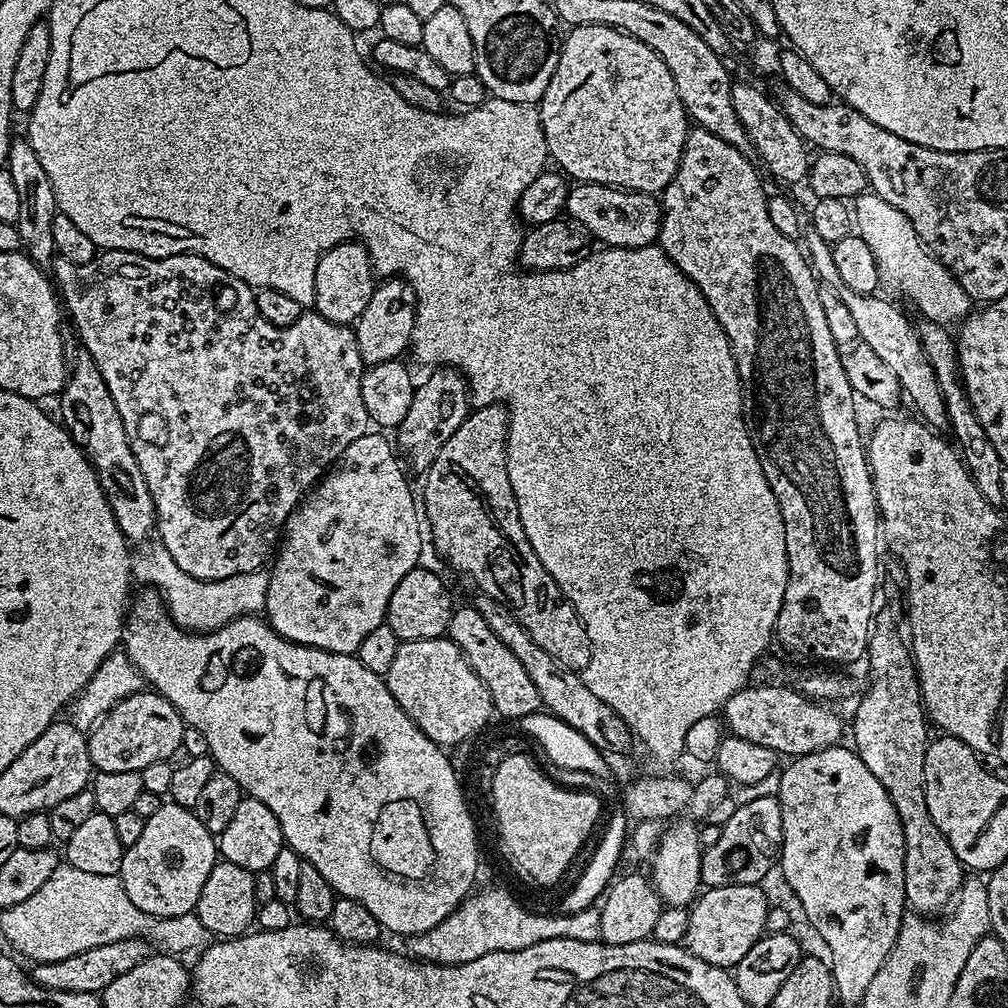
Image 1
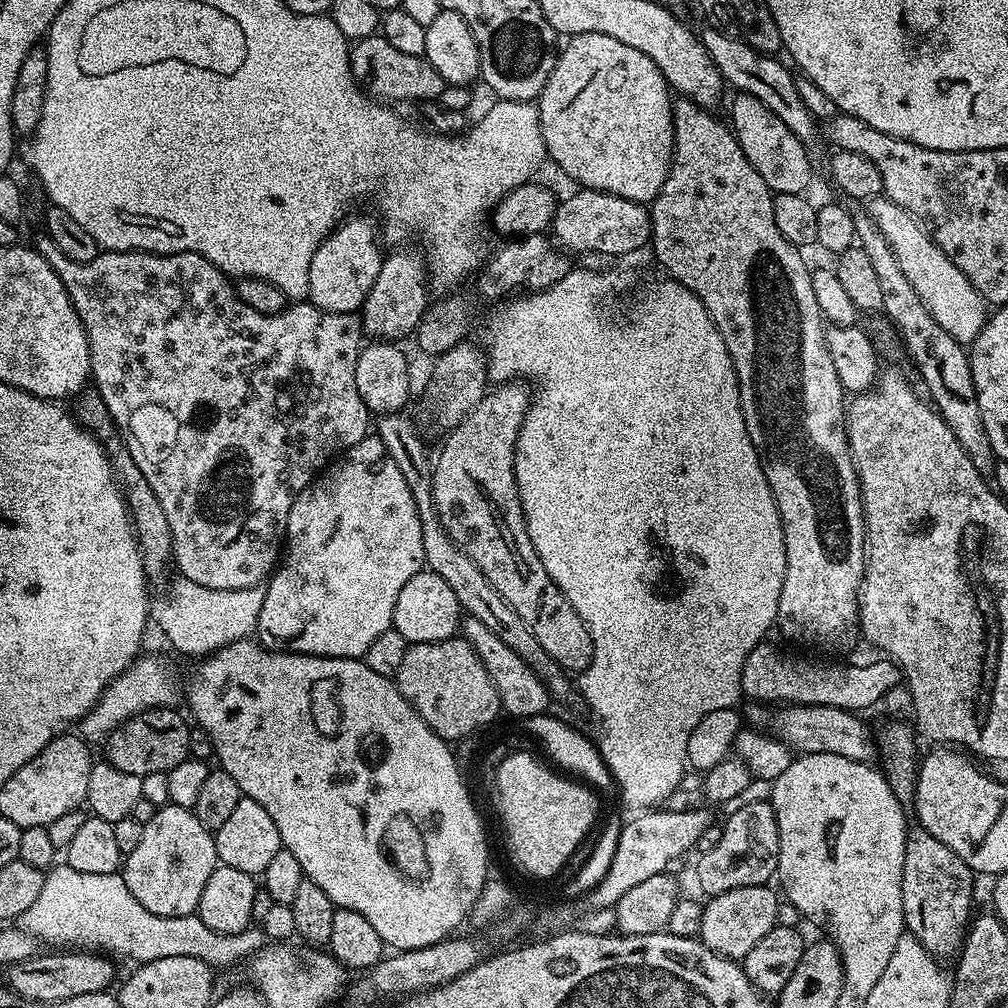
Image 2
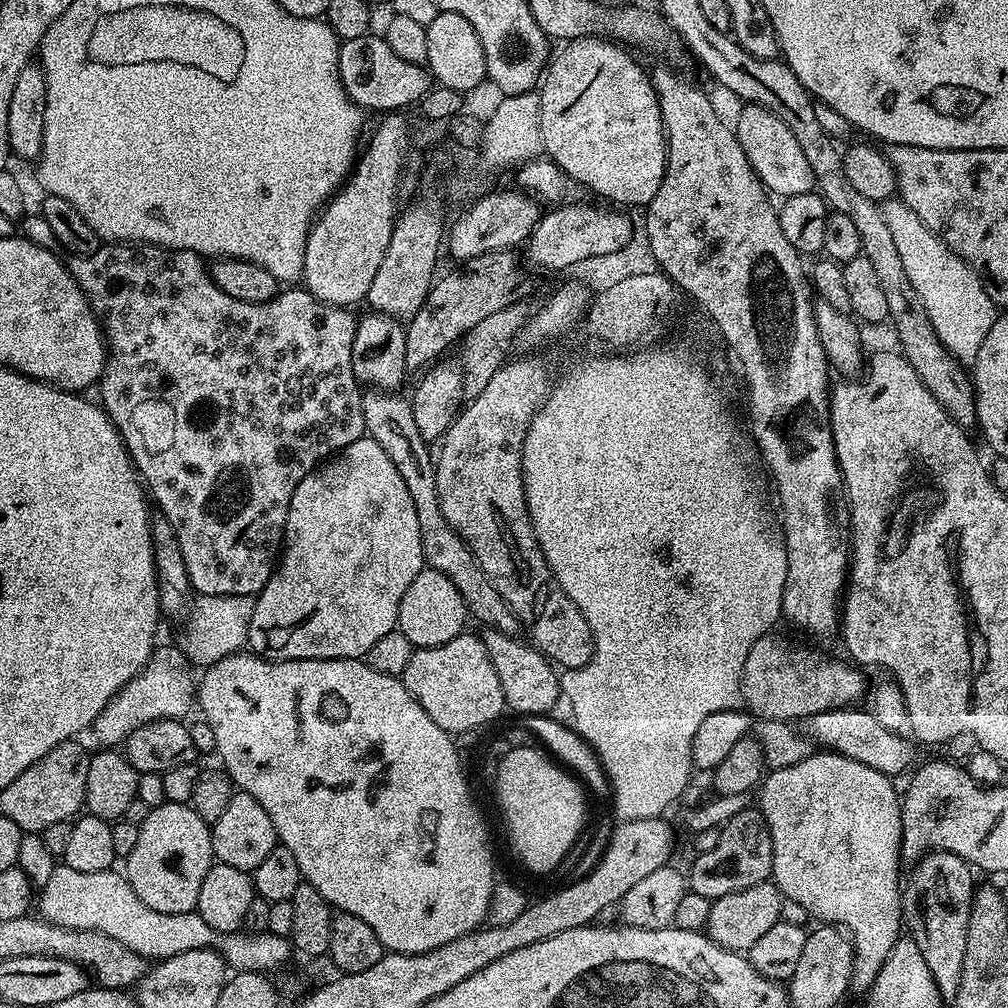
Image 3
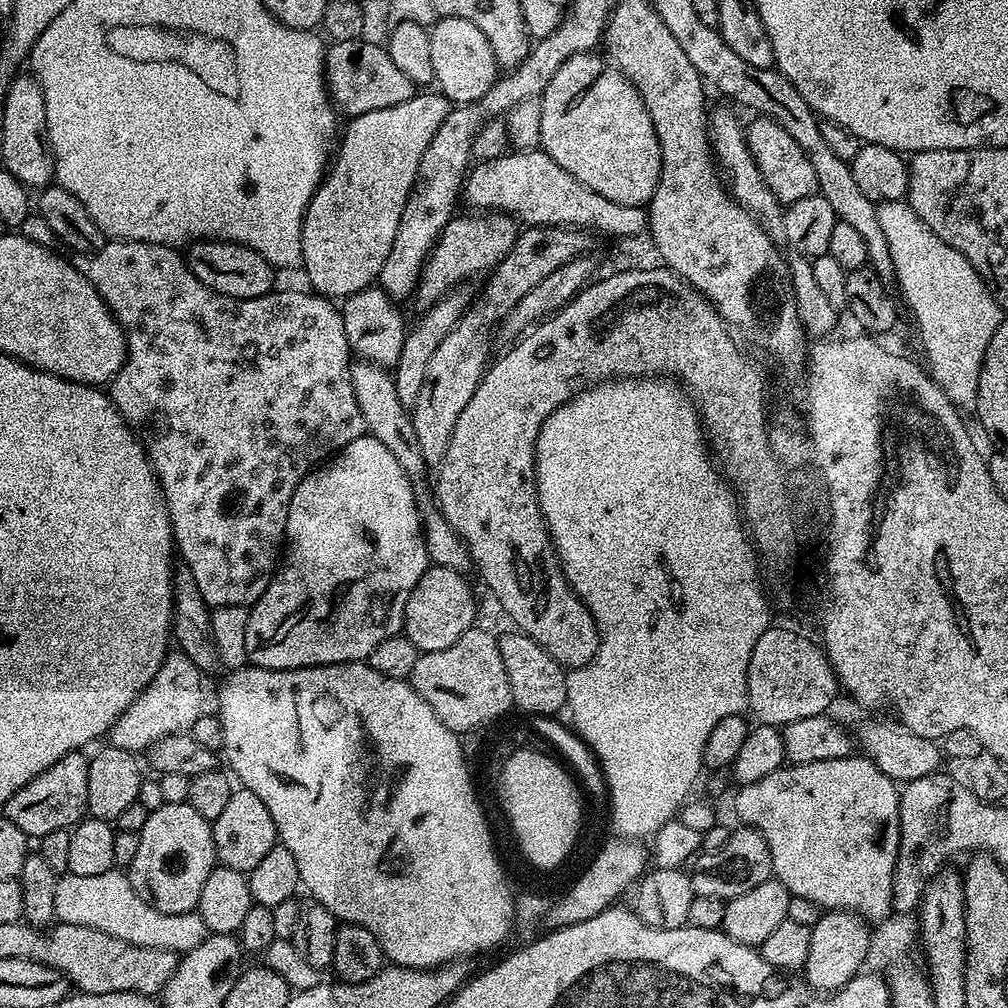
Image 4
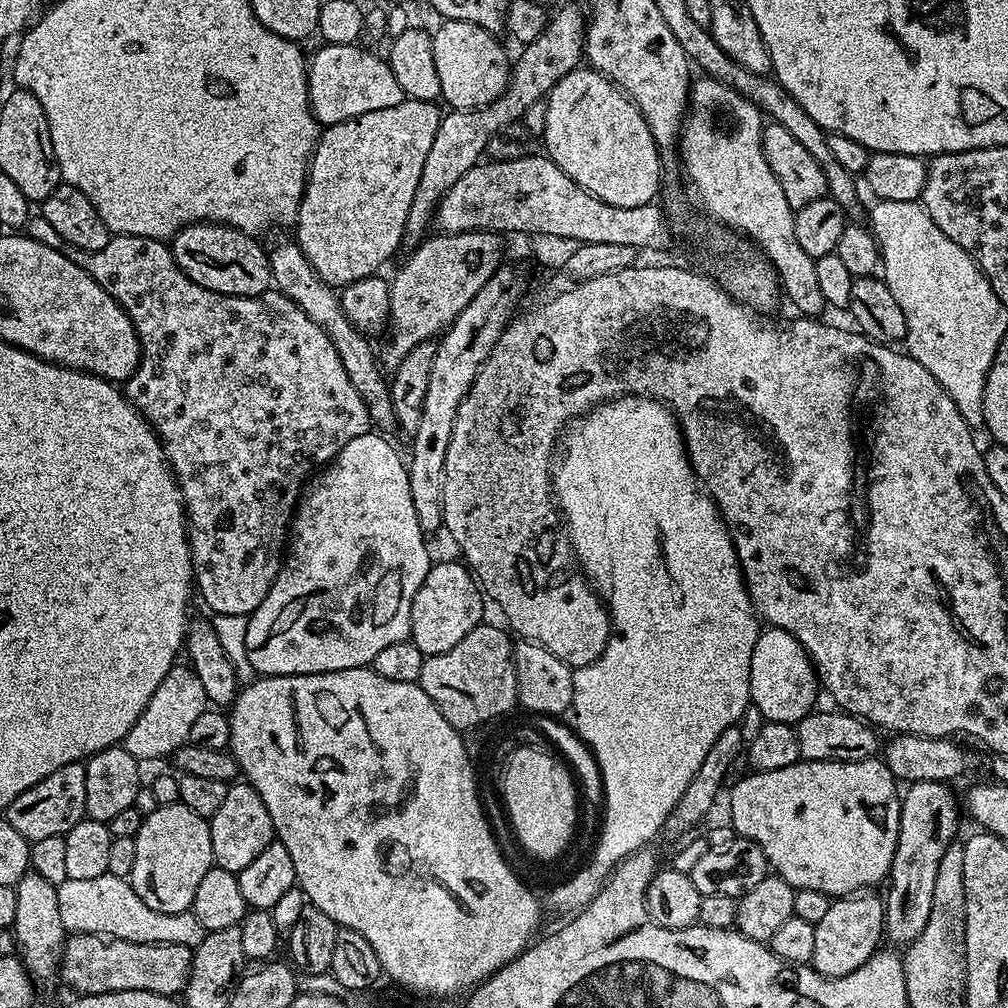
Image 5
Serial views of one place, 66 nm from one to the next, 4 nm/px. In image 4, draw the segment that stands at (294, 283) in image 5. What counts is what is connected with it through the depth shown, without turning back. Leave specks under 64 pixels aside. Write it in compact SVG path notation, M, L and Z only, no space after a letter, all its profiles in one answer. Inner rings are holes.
M360 358L352 366L352 385L354 398L358 398L358 410L362 410L367 435L378 438L378 442L382 442L382 446L386 446L386 450L394 454L398 466L402 466L406 478L412 484L412 491L416 493L416 509L424 530L424 545L428 551L429 561L438 566L446 566L455 572L471 573L474 568L472 556L464 544L464 539L453 530L450 522L446 522L430 487L430 476L428 480L430 466L426 458L422 458L422 449L418 442L418 433L414 431L411 411L402 406L398 390L394 390L392 372Z

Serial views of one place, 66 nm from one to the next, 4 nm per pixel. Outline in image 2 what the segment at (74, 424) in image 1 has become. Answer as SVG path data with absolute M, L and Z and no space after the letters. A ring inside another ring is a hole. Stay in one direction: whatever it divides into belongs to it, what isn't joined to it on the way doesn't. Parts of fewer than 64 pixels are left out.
M84 394L79 397L79 400L81 399L80 405L74 408L75 415L81 424L91 429L101 441L106 442L108 458L112 461L112 471L115 472L116 479L124 493L124 503L128 505L132 527L136 530L136 540L140 544L144 573L147 574L153 585L164 583L167 585L174 576L170 521L166 519L166 513L162 511L162 506L158 503L158 494L154 494L154 490L150 490L150 482L146 482L142 470L138 470L138 466L123 439L119 435L112 436L112 432L114 433L112 416L108 412L108 407L104 405L104 400L98 394L88 395Z

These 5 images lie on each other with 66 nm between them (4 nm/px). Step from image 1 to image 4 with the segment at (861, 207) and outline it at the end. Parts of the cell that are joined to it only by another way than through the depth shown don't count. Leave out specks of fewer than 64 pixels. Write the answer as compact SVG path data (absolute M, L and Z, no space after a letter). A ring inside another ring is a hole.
M895 200L879 205L878 222L882 226L882 234L886 234L890 256L894 258L896 284L904 295L913 318L916 319L916 328L920 331L920 344L924 347L925 358L928 359L927 367L939 377L938 383L944 389L946 398L950 398L950 402L960 409L961 413L971 413L976 407L978 382L986 350L990 346L990 338L994 338L998 326L1006 318L1005 309L1001 308L1000 303L994 298L978 270L974 270L974 266L970 266L970 262L966 262L966 258L962 258L962 254L958 254L954 246L942 242L942 238L938 238L938 234L934 234L934 230L930 230L930 226L922 222L922 218L918 218L911 204L904 200Z

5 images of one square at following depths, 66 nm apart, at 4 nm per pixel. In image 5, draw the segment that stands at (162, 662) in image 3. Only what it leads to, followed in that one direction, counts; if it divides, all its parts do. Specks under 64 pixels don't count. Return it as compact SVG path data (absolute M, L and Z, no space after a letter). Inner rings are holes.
M174 666L162 678L158 690L154 690L154 698L146 702L146 710L138 714L138 722L130 726L122 747L134 757L134 759L147 762L147 760L160 760L163 756L171 757L181 747L188 744L188 735L198 719L209 707L206 690L202 690L202 678L192 671L191 667Z

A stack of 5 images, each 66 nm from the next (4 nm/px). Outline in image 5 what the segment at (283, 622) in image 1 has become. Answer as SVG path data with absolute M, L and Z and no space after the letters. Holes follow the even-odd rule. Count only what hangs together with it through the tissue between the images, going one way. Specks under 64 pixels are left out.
M369 430L366 434L354 438L354 442L346 442L346 446L342 446L342 450L327 467L301 491L294 509L290 539L286 544L286 555L280 565L280 573L274 578L266 598L262 598L262 602L248 617L246 658L250 662L253 673L260 676L297 676L298 674L326 674L351 668L367 668L384 647L394 646L394 642L402 642L411 637L410 610L414 602L414 594L418 594L418 586L422 586L434 560L433 557L428 557L428 544L424 541L427 540L426 533L418 526L414 498L410 498L410 478L405 457L403 455L400 457L399 450L384 436L387 435L376 430Z

